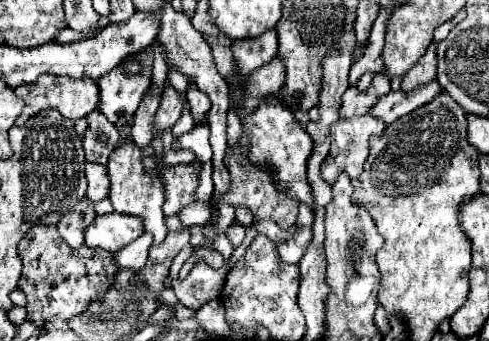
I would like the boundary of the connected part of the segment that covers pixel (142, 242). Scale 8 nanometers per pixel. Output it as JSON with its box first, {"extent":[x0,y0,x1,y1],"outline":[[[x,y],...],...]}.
{"extent":[114,233,152,271],"outline":[[[144,233],[142,239],[136,239],[134,243],[130,243],[130,247],[116,251],[114,261],[118,263],[118,267],[128,267],[132,271],[140,271],[146,265],[150,245],[152,245],[152,235]]]}

